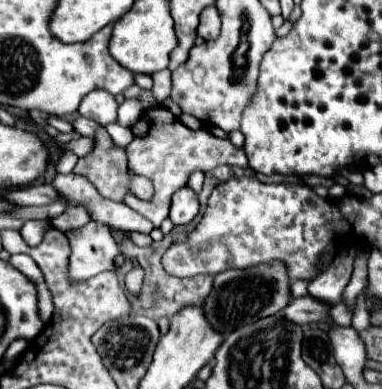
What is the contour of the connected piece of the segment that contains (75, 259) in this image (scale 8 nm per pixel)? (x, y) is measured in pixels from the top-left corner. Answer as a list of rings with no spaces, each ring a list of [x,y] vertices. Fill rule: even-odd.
[[[88,222],[78,230],[66,232],[70,242],[70,276],[88,280],[104,270],[114,270],[114,258],[120,254],[110,228],[100,222]]]

